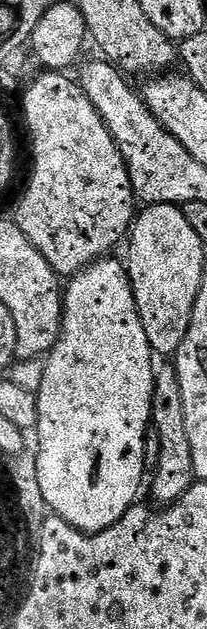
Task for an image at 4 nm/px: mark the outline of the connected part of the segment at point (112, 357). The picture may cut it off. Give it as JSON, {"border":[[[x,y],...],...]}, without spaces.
{"border":[[[99,259],[93,265],[86,266],[80,273],[75,273],[69,278],[65,286],[62,299],[62,329],[58,332],[58,341],[50,350],[43,364],[43,382],[36,396],[38,402],[38,449],[36,448],[36,475],[40,479],[40,491],[44,491],[44,503],[53,516],[64,519],[74,529],[81,533],[99,533],[112,527],[128,512],[139,500],[138,488],[143,488],[142,472],[147,472],[148,462],[145,459],[145,437],[152,422],[152,399],[154,398],[154,371],[155,358],[148,343],[148,335],[144,335],[144,323],[140,323],[140,315],[136,307],[134,292],[126,274],[125,264],[121,260]]]}

